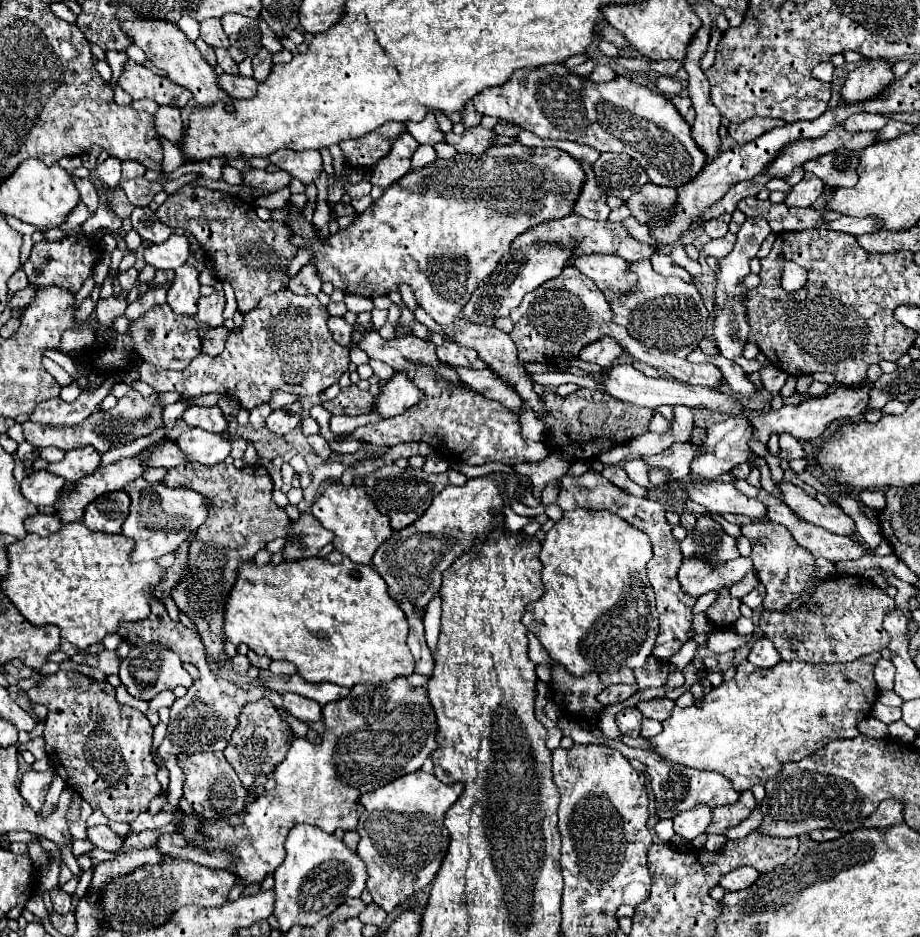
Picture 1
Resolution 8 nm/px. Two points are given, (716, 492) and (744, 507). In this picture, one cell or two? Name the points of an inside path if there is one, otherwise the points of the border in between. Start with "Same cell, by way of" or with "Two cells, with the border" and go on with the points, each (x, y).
Same cell, by way of (730, 495)

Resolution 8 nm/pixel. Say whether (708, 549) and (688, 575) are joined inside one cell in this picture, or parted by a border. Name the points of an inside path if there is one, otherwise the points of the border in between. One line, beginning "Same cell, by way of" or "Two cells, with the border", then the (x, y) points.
Two cells, with the border (684, 559), (699, 558), (712, 566), (718, 567), (740, 556)

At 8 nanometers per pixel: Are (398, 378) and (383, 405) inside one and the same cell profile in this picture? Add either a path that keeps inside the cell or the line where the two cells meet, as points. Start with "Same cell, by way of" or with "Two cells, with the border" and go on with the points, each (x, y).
Same cell, by way of (392, 393)

